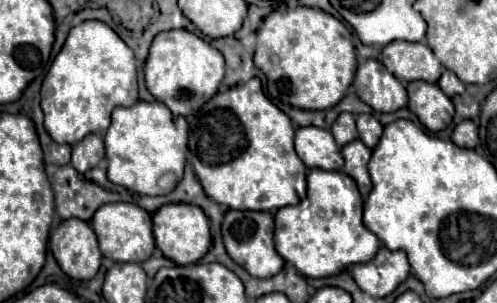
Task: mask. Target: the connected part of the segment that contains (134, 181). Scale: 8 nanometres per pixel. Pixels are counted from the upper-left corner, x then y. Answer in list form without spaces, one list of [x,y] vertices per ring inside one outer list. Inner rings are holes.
[[[136,102],[128,108],[116,108],[112,112],[112,124],[104,136],[106,144],[106,160],[108,160],[108,180],[120,184],[138,194],[168,194],[170,186],[162,186],[160,182],[180,182],[186,164],[186,148],[188,148],[188,124],[184,116],[172,114],[162,102]]]

